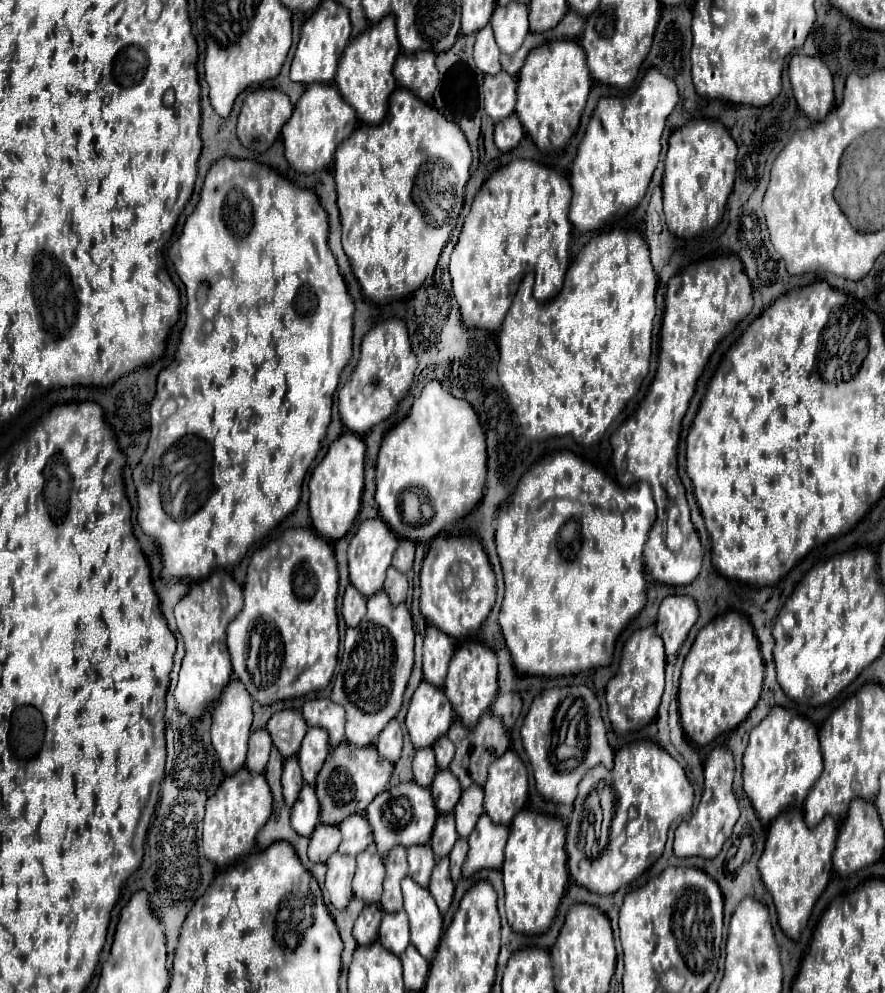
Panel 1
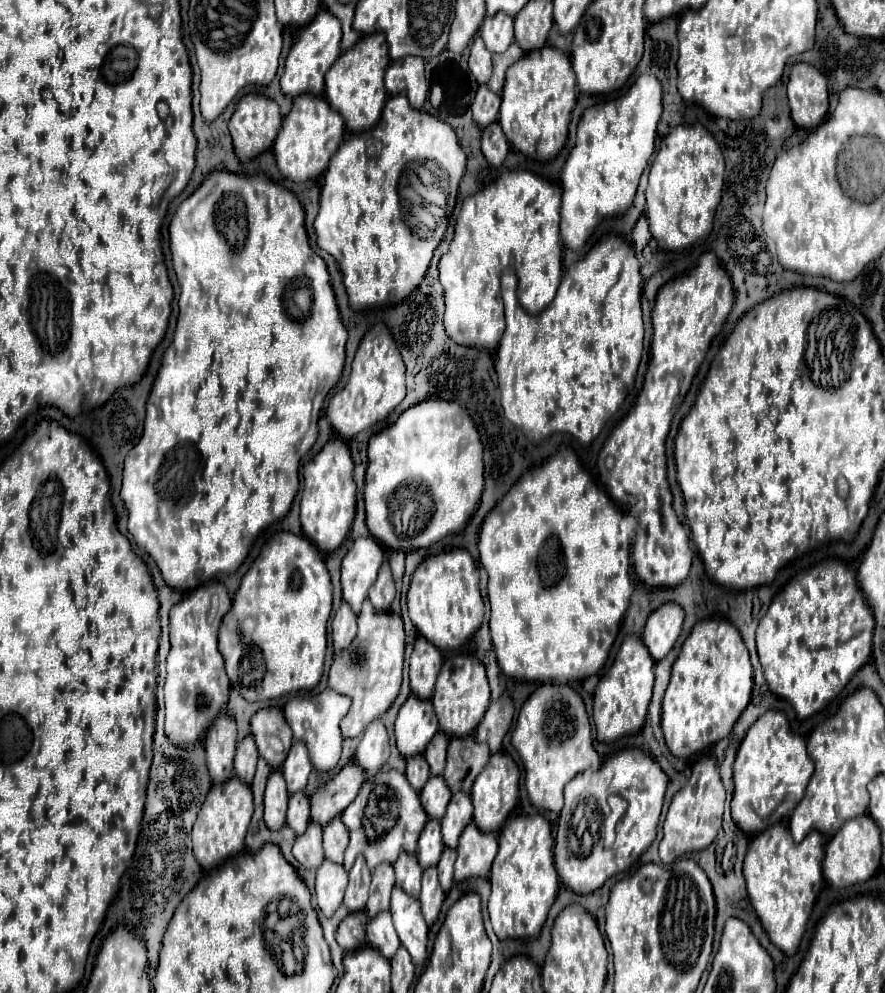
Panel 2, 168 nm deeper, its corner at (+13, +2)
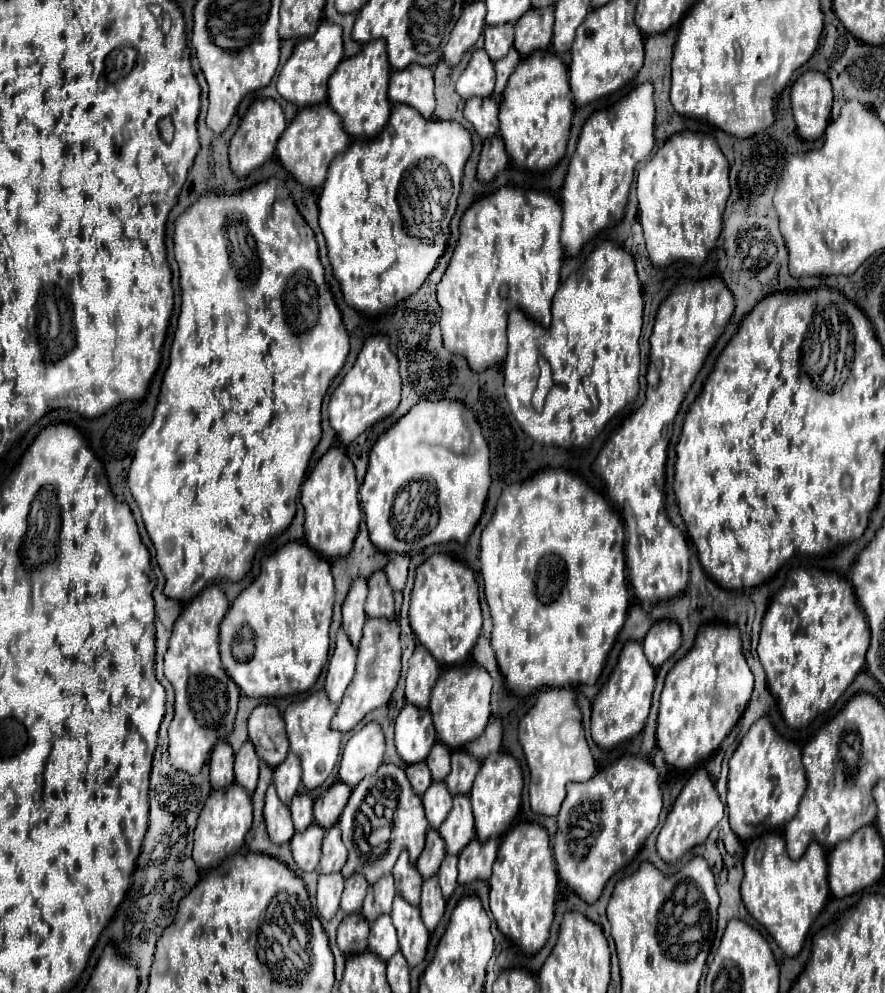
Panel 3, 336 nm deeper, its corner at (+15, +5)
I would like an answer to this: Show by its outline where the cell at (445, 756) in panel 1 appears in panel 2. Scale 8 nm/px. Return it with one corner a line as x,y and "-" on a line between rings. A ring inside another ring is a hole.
439,731
435,739
431,739
431,743
427,745
425,759
431,765
431,775
443,775
447,761
447,745
449,745
449,737
443,731

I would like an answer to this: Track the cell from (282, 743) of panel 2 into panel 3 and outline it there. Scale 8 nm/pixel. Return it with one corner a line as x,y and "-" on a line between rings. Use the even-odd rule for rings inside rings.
261,704
251,712
249,740
253,742
257,756
271,768
285,760
289,752
289,740
281,712
273,704

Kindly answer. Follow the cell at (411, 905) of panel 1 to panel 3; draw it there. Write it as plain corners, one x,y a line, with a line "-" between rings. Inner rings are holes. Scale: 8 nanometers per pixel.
397,894
393,900
391,918
397,928
399,950
403,952
407,964
413,968
425,958
429,944
429,930
421,920
419,908
409,904
401,894

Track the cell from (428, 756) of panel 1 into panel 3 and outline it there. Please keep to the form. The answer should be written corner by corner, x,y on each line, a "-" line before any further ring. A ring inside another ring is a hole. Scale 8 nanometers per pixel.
421,762
421,764
409,764
407,768
405,768
405,772
407,772
407,778
409,778
409,782
411,782
411,788
421,796
427,788
429,788
429,784
431,784
431,772
429,772
429,768
427,768
427,764
425,762

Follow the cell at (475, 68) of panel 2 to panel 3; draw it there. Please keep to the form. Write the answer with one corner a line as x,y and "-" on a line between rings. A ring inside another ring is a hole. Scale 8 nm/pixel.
483,48
475,50
469,64
465,66
465,70
459,76
457,94
463,100
467,100
471,96
491,96
493,86
495,86
493,62

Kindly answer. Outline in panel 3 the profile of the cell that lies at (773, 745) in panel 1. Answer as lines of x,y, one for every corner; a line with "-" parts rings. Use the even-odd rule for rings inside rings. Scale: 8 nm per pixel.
761,716
743,736
729,760
727,814
731,830
741,840
749,840
767,830
781,830
797,814
805,788
807,780
801,764
801,748
777,734
769,716

